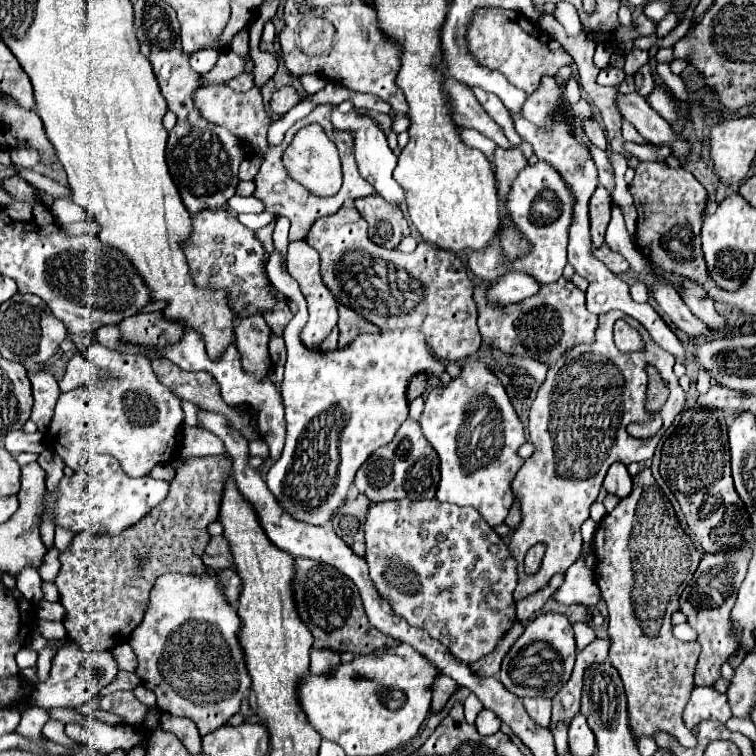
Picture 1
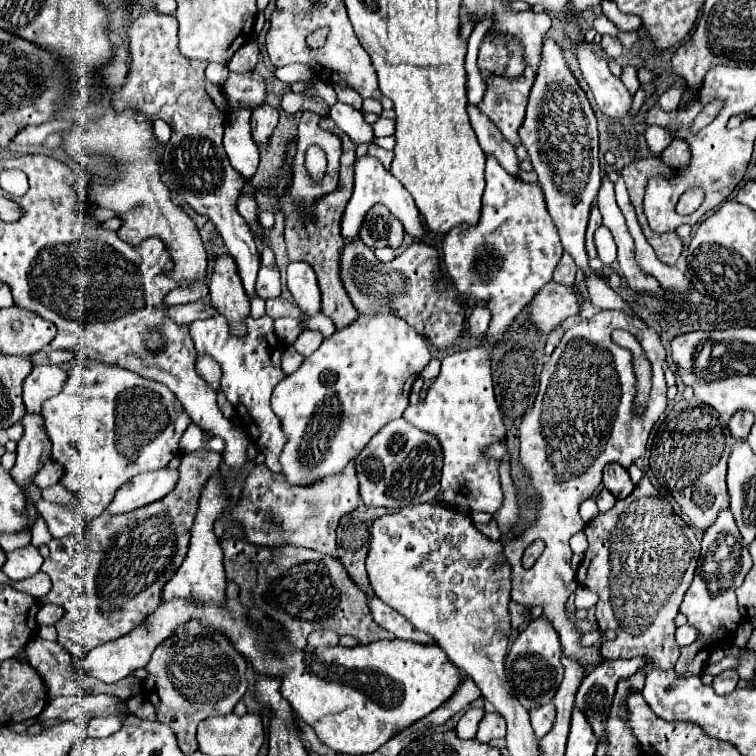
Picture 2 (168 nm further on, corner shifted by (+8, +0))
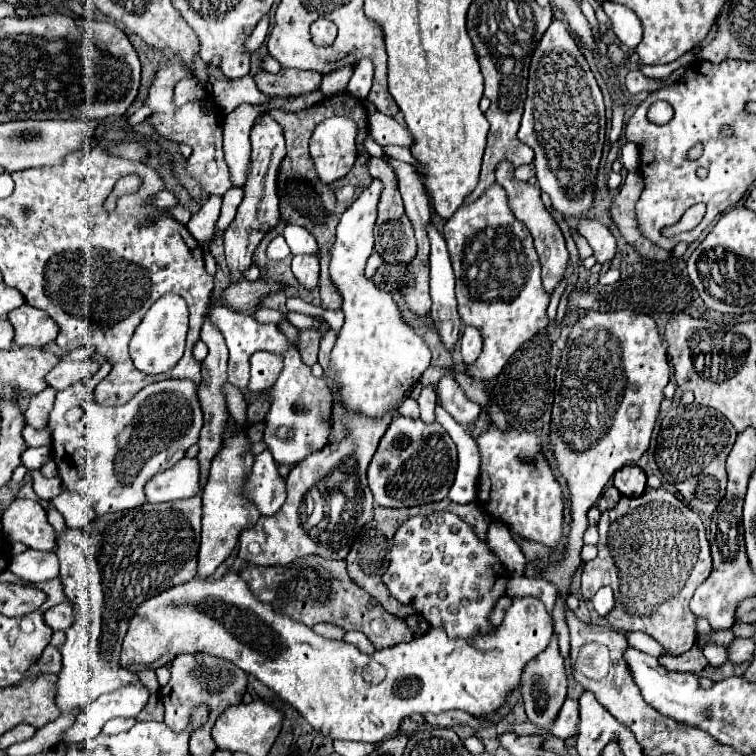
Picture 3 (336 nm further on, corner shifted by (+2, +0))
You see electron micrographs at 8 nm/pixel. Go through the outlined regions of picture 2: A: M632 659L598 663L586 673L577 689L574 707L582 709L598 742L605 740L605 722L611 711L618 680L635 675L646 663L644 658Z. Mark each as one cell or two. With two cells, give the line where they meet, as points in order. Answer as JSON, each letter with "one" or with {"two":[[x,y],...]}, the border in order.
{"A":"one"}

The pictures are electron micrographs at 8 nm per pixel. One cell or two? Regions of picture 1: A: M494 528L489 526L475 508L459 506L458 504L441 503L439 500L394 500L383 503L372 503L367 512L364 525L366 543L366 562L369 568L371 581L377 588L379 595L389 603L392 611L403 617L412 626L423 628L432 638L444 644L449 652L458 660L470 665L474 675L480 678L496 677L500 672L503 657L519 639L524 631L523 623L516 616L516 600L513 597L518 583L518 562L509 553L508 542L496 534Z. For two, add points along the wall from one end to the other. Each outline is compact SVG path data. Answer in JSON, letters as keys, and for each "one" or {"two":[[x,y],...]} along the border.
{"A":{"two":[[517,621],[489,654],[469,664]]}}

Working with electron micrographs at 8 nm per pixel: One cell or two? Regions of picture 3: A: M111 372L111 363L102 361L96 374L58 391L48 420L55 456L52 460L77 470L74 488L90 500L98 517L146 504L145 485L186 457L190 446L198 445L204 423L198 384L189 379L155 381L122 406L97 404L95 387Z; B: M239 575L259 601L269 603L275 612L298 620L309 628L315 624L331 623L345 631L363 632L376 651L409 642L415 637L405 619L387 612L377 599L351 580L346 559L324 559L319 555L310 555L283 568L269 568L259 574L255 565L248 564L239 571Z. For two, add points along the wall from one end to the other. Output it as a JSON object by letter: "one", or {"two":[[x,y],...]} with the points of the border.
{"A":"one","B":"one"}

